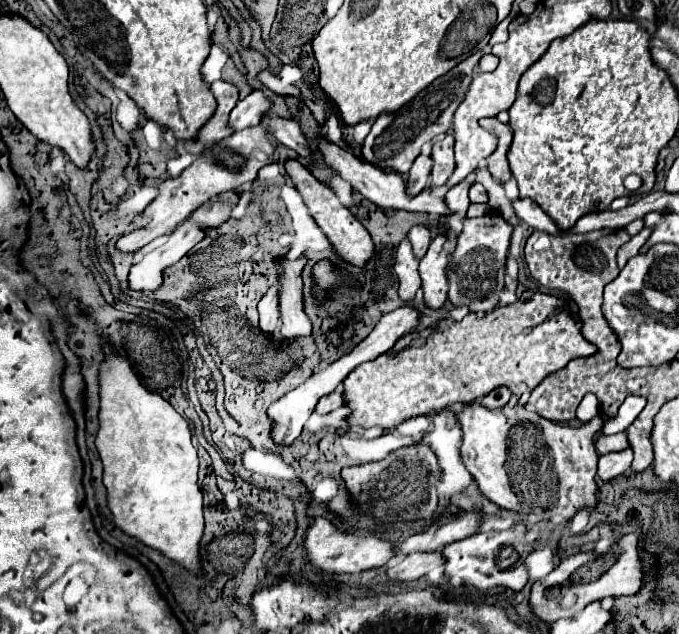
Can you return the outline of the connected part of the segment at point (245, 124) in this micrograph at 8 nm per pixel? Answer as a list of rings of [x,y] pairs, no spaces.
[[[254,90],[250,92],[244,100],[240,100],[236,104],[236,108],[230,112],[230,118],[228,118],[228,126],[234,130],[234,132],[240,132],[244,128],[252,128],[256,124],[260,124],[260,118],[264,112],[270,110],[270,102],[268,98],[264,96],[264,92],[260,90]]]

